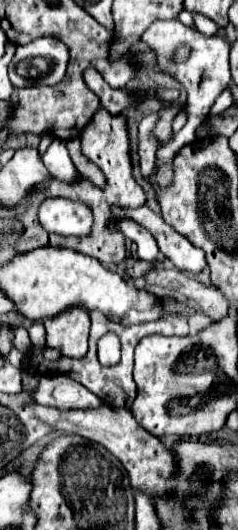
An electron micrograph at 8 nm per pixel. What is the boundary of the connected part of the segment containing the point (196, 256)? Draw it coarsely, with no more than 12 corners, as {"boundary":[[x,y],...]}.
{"boundary":[[149,207],[129,213],[155,237],[161,253],[181,271],[201,273],[205,251]]}

